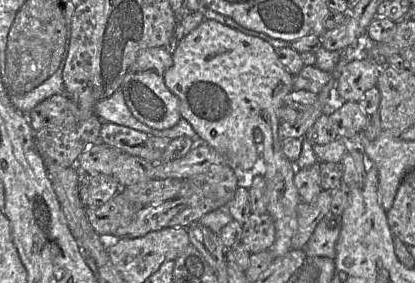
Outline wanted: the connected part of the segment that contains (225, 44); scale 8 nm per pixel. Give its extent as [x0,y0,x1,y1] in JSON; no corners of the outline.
[164,20,301,259]

